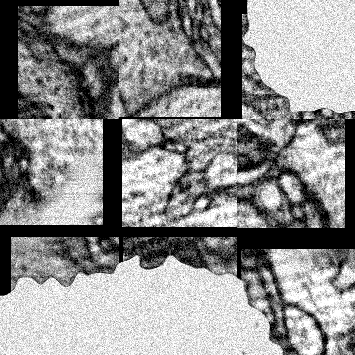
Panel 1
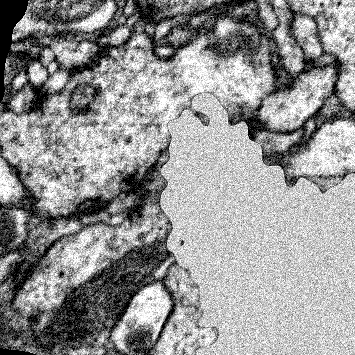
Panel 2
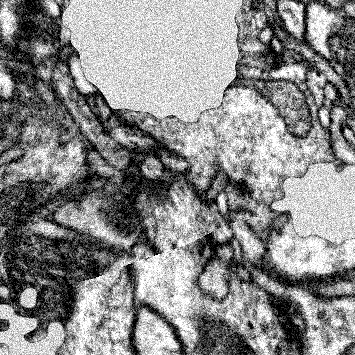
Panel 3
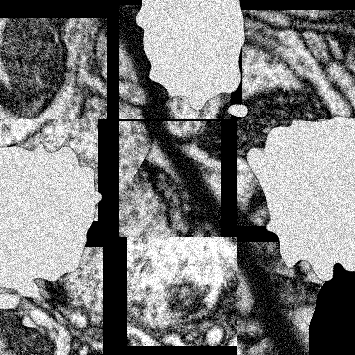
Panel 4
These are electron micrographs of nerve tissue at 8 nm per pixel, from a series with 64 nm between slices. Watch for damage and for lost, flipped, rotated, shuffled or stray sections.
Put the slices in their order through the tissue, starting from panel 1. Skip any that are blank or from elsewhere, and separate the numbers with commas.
1, 3, 2, 4

